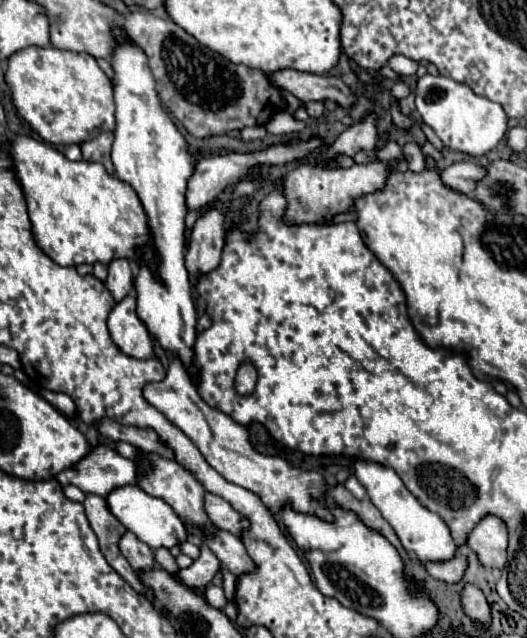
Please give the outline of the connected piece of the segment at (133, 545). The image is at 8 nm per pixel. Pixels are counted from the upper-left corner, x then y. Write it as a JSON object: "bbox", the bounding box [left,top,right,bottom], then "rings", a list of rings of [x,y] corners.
{"bbox":[119,531,155,569],"rings":[[[125,531],[121,535],[119,549],[121,549],[123,557],[131,563],[133,569],[151,569],[155,563],[153,551],[145,543],[141,543],[131,531]]]}

